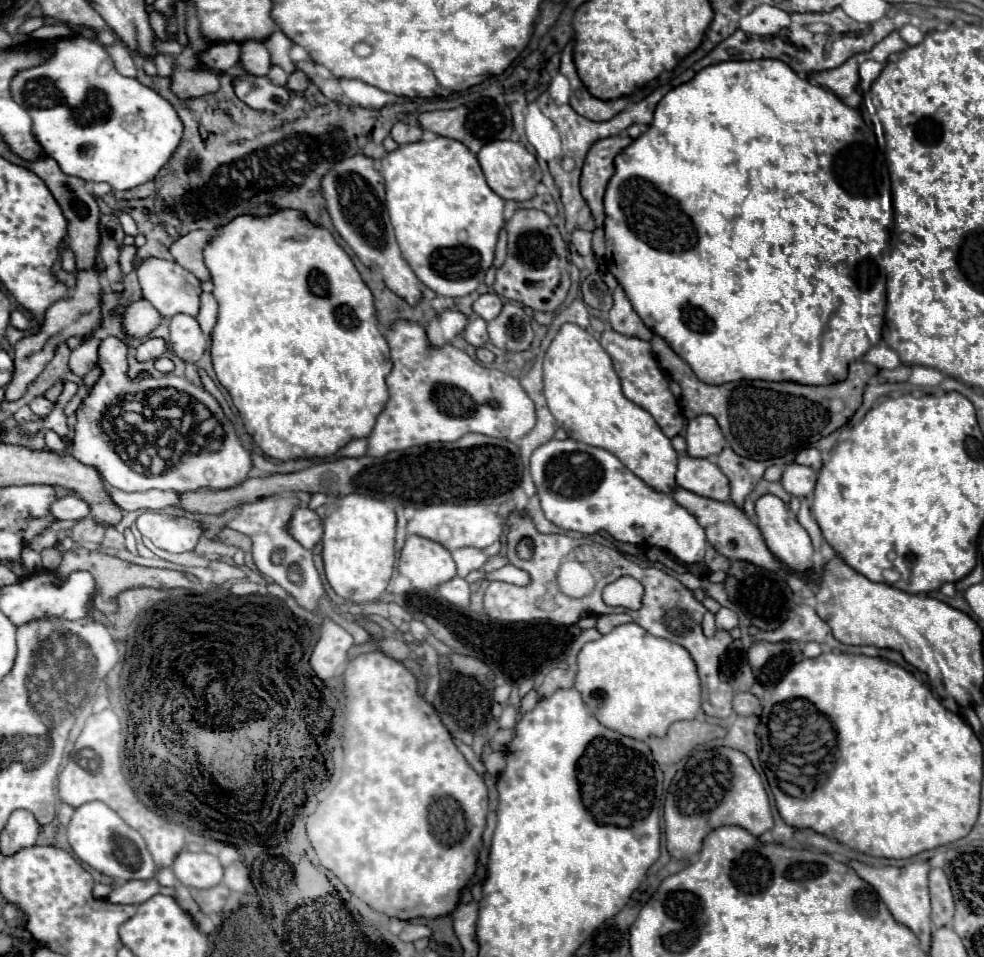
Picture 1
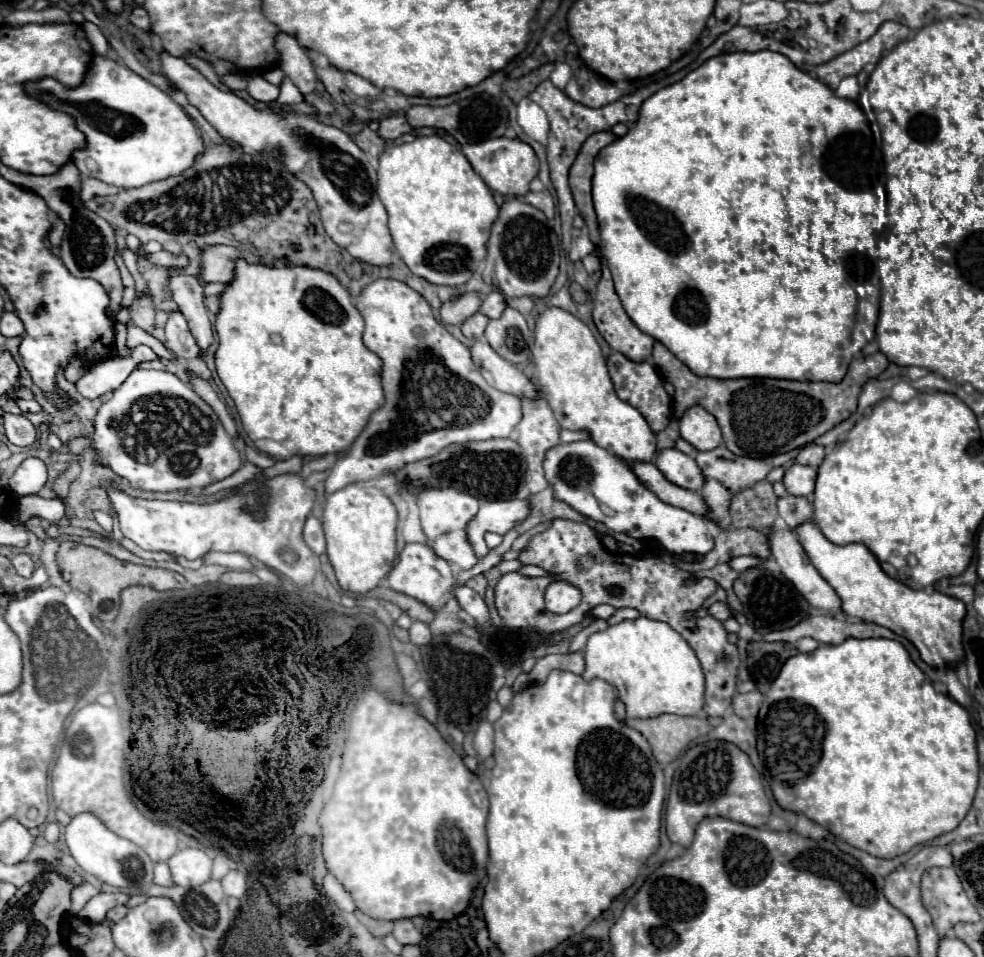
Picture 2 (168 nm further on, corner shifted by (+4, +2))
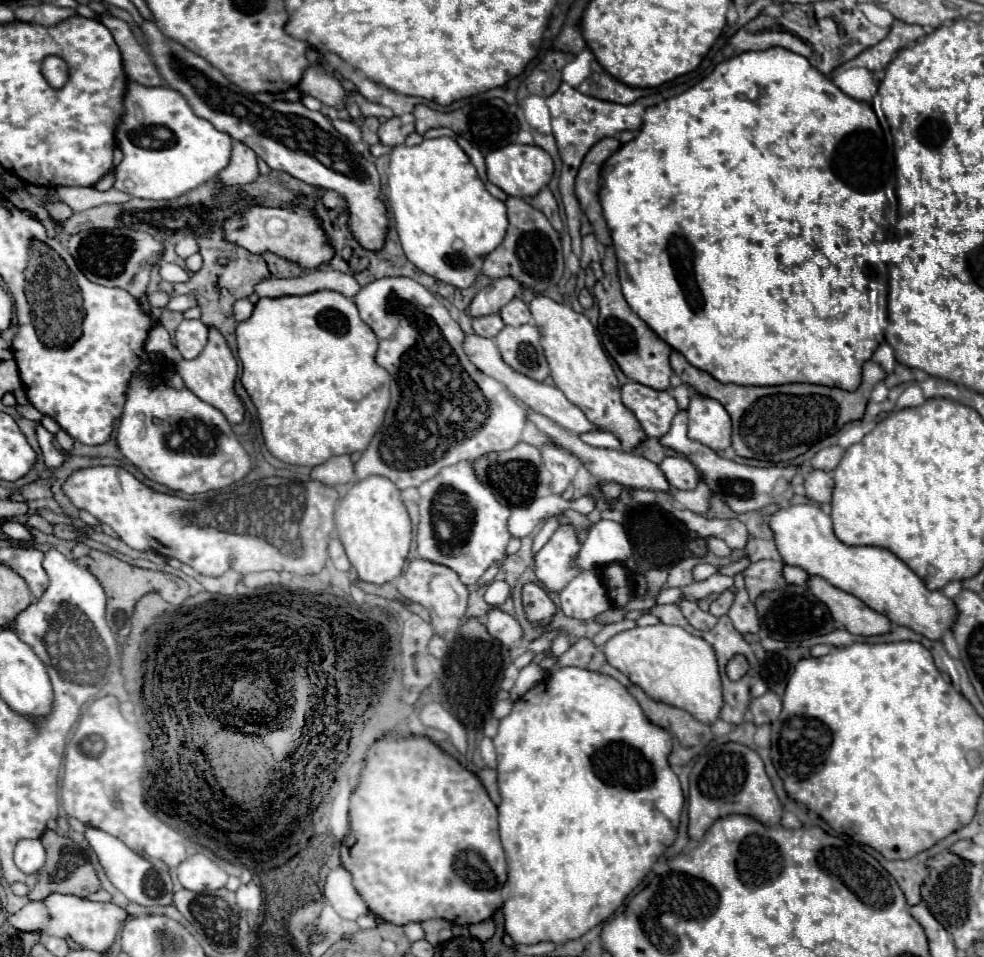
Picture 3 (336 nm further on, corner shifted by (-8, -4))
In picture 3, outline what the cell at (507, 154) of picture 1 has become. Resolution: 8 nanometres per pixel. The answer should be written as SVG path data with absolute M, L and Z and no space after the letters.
M508 144L504 148L498 148L496 152L490 152L486 156L486 168L488 168L488 180L504 190L508 196L536 196L540 188L544 188L552 174L554 174L554 164L552 158L546 150L540 146L524 146L524 144Z

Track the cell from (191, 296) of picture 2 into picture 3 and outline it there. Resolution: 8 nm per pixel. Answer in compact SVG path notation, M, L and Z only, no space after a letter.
M210 328L210 340L208 340L204 352L200 352L200 356L190 362L176 364L176 370L182 376L186 388L192 394L196 394L200 400L204 400L206 404L218 408L232 426L244 422L244 404L234 390L234 382L238 378L238 364L236 364L236 358L232 356L224 336L220 336L220 332L216 332L216 328Z

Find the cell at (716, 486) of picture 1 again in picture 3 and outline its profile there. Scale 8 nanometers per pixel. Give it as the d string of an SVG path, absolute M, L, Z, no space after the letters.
M668 456L660 464L660 470L664 472L666 480L670 486L680 488L680 490L694 490L696 484L700 482L700 476L690 460L684 456Z

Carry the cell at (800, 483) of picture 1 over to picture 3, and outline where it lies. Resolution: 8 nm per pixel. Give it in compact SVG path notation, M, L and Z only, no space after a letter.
M812 470L812 472L806 476L804 488L806 488L806 498L808 498L808 500L818 502L818 504L824 504L824 502L830 502L830 498L832 498L834 480L832 480L832 476L830 476L828 472L824 472L824 470Z

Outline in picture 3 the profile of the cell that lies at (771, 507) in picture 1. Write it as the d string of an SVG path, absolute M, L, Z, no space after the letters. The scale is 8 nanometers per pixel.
M818 576L812 578L808 584L812 594L828 606L832 618L838 624L842 624L848 632L860 634L860 636L880 636L890 632L892 622L888 620L888 616L868 608L856 596L830 586L826 580Z

